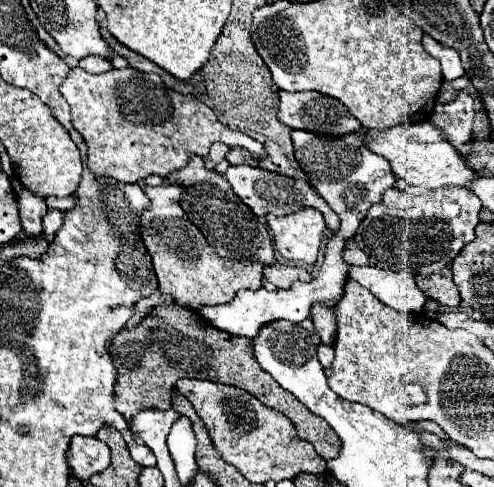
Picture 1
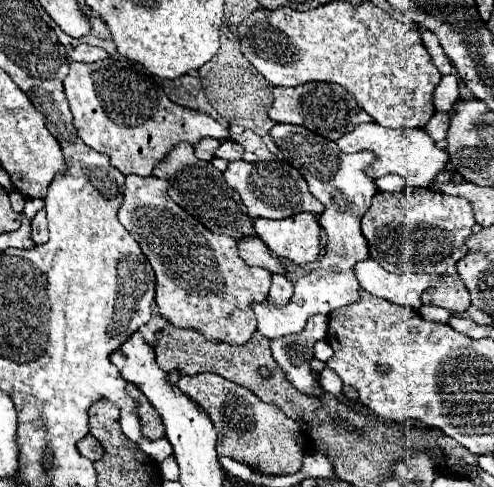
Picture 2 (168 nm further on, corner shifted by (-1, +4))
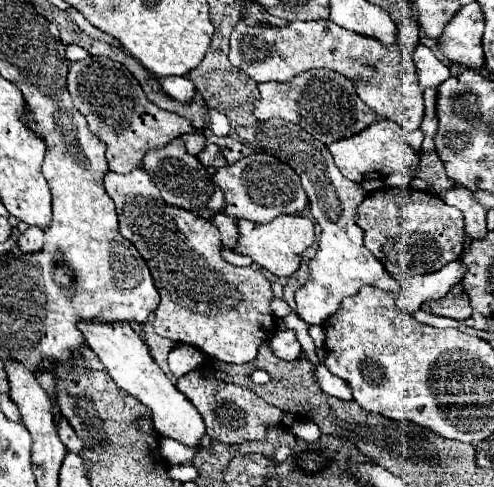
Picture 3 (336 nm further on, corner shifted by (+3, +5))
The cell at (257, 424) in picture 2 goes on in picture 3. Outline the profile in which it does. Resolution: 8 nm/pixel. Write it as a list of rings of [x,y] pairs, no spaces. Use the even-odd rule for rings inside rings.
[[[192,370],[184,374],[182,378],[178,378],[176,386],[198,408],[198,412],[204,418],[206,432],[212,440],[220,440],[226,444],[262,440],[266,436],[266,428],[282,420],[282,410],[276,406],[270,406],[268,402],[258,398],[254,392],[238,384],[218,380],[210,374],[202,374],[200,370]]]

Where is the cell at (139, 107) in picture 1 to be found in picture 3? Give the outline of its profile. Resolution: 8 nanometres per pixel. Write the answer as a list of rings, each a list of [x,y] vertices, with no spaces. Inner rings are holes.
[[[88,56],[68,68],[68,92],[76,110],[88,120],[88,128],[106,144],[106,160],[112,172],[130,172],[142,166],[142,158],[152,148],[162,148],[170,140],[192,132],[192,124],[148,102],[138,80],[120,64],[106,56]]]

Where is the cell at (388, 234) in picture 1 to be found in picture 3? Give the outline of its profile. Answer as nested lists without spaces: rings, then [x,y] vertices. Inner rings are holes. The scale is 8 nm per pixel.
[[[382,188],[370,192],[356,208],[356,224],[364,230],[364,246],[392,276],[436,272],[444,264],[460,260],[464,250],[462,212],[444,204],[438,196],[414,188]]]

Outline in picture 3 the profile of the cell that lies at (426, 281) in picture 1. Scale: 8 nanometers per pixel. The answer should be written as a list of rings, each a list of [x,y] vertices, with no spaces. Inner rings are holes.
[[[454,288],[446,298],[442,300],[430,300],[422,304],[422,310],[446,316],[446,318],[456,318],[456,320],[466,320],[472,316],[472,308],[468,304],[466,292],[460,292],[460,288]]]

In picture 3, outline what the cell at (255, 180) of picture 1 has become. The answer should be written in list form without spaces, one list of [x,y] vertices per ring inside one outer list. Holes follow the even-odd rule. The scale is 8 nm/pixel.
[[[254,152],[232,166],[218,168],[214,182],[222,188],[226,214],[236,220],[244,218],[256,224],[266,224],[282,214],[298,214],[308,204],[308,196],[300,184],[298,174],[288,164],[266,152]]]

